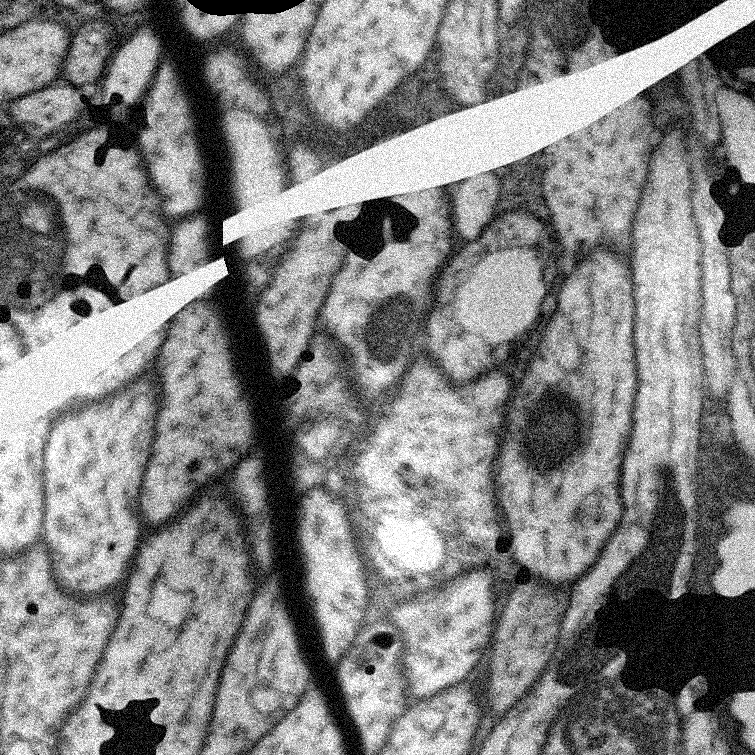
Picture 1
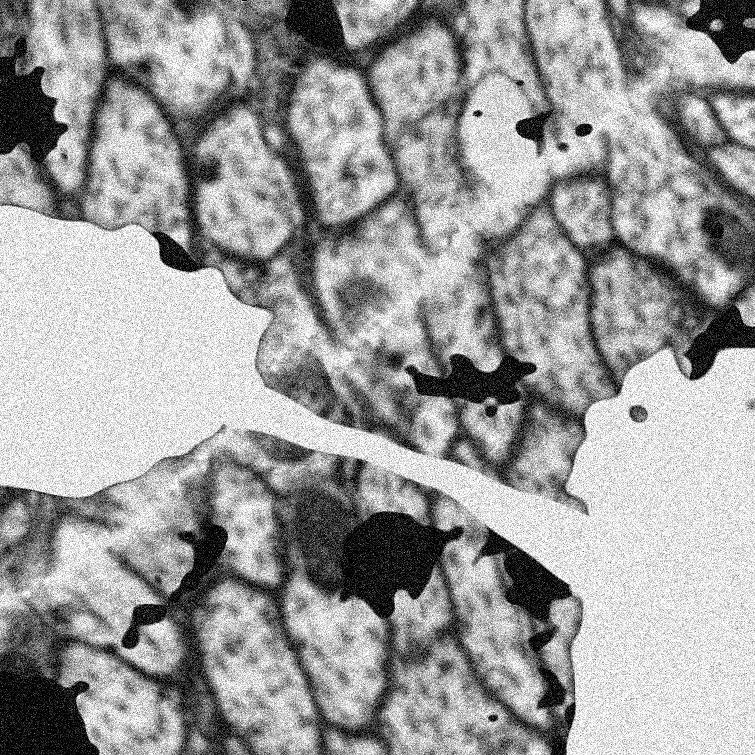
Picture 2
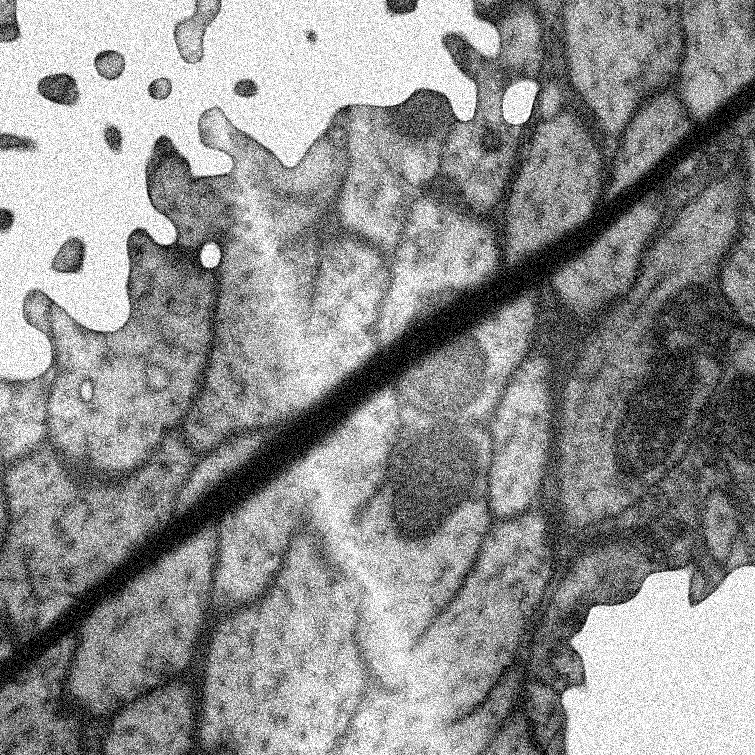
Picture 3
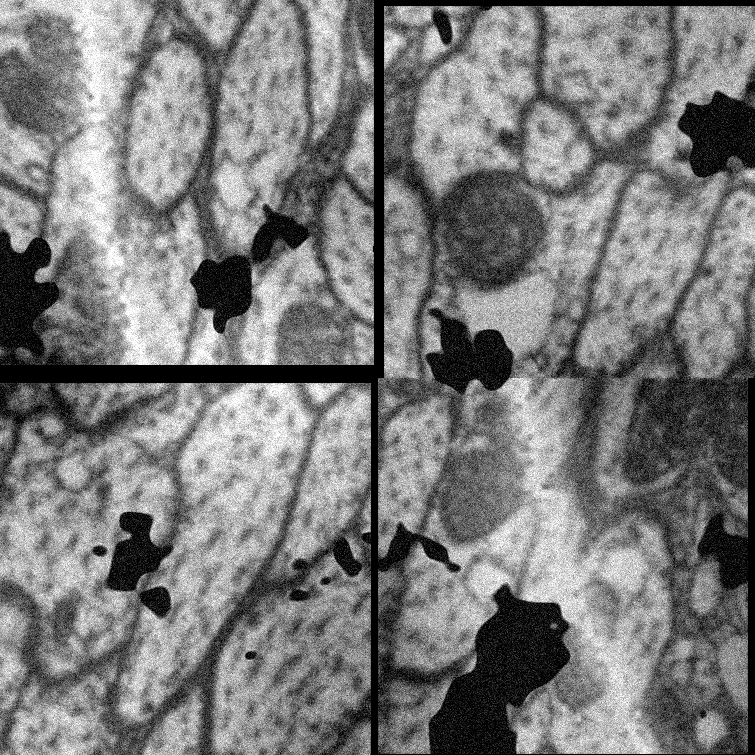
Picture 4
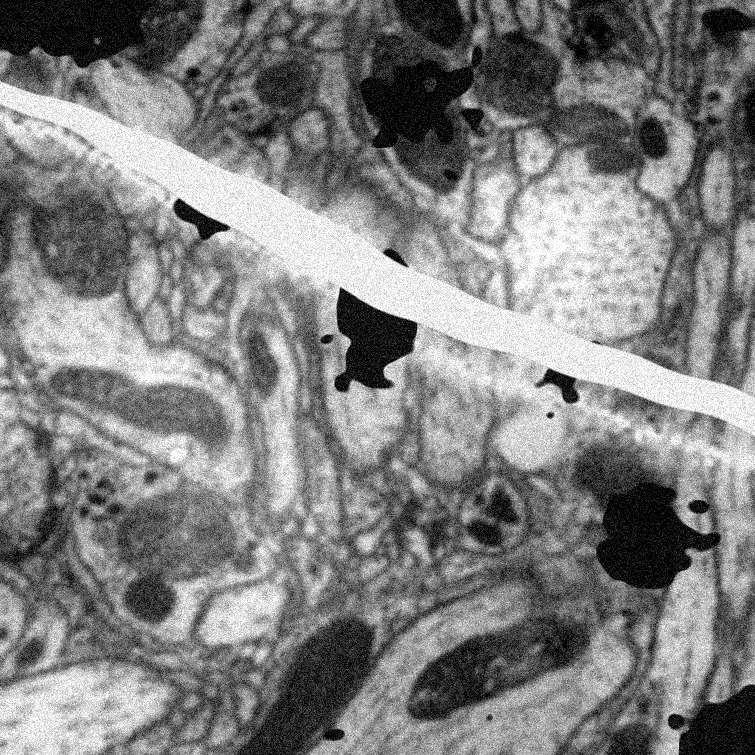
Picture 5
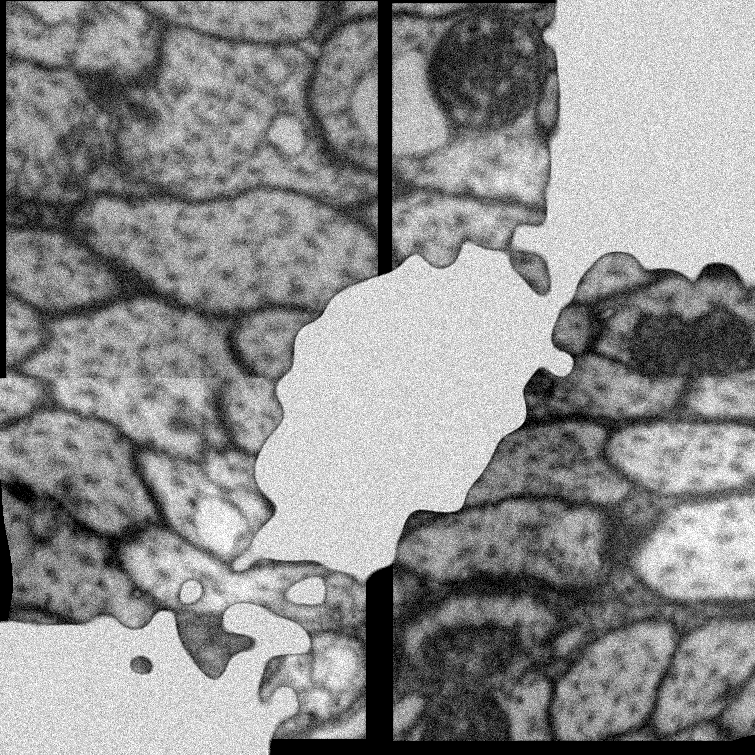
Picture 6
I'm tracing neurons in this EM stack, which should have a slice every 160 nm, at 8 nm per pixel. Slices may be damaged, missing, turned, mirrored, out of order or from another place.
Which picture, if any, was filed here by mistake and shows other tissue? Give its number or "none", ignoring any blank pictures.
5

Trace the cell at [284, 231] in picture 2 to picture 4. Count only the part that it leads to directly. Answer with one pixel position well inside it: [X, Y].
[172, 118]

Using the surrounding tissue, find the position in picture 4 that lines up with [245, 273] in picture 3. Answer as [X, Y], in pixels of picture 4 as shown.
[615, 245]

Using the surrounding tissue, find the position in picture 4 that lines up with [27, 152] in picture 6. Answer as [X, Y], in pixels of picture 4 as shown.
[95, 722]

